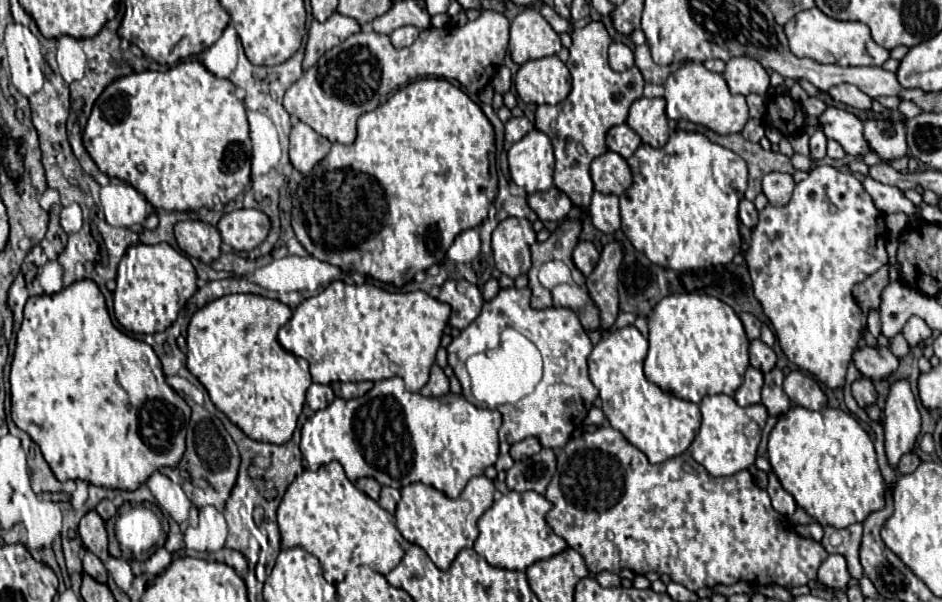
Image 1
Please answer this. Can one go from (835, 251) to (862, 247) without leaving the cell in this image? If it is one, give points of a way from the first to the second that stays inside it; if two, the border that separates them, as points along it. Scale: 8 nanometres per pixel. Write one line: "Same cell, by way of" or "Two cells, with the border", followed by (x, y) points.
Same cell, by way of (849, 248)

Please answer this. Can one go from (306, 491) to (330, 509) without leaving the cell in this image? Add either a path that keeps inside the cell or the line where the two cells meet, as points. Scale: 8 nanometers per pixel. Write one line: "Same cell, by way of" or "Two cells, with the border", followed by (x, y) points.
Same cell, by way of (309, 492), (313, 508)

